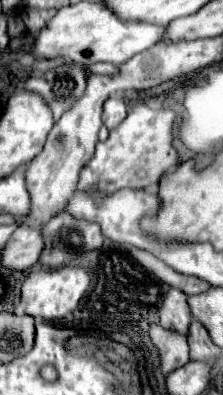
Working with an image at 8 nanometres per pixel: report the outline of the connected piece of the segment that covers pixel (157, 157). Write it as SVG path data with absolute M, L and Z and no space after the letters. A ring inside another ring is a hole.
M136 104L126 120L110 132L104 142L96 144L96 152L90 164L84 166L78 182L78 190L96 188L100 196L110 196L122 188L148 188L160 180L160 176L178 164L178 154L172 146L172 126L176 114L164 108L150 108Z

